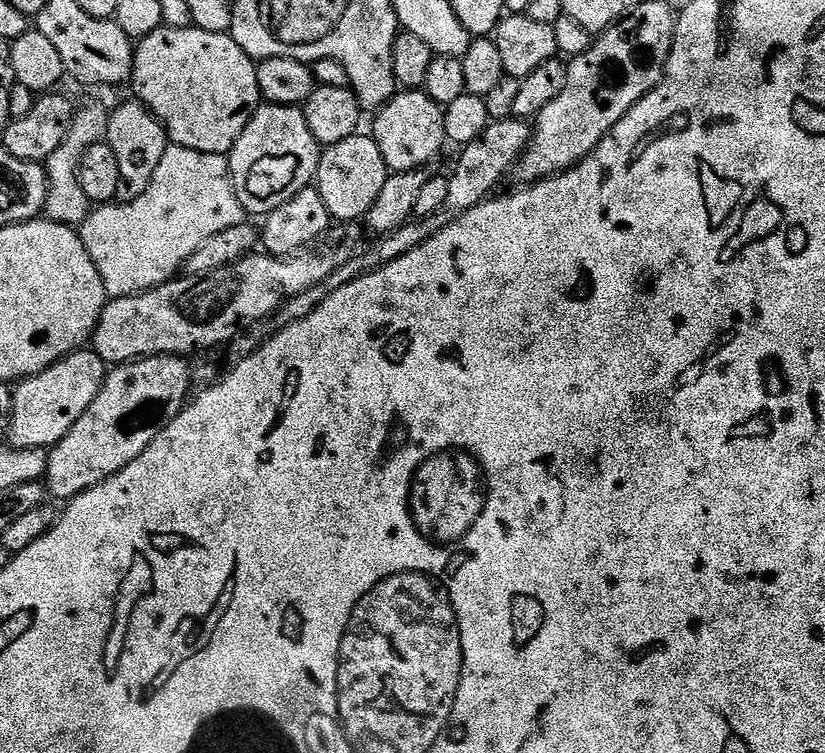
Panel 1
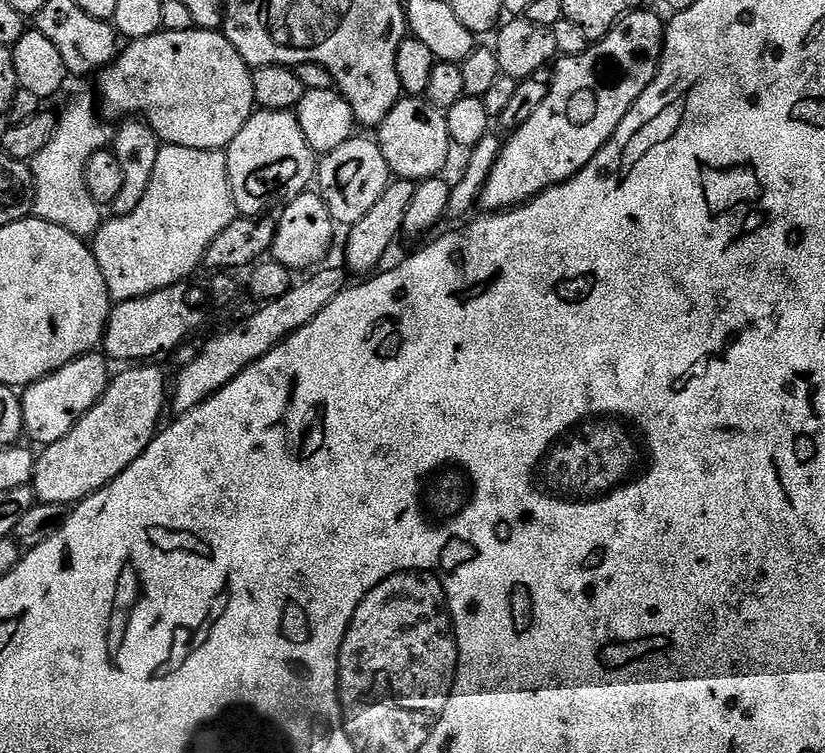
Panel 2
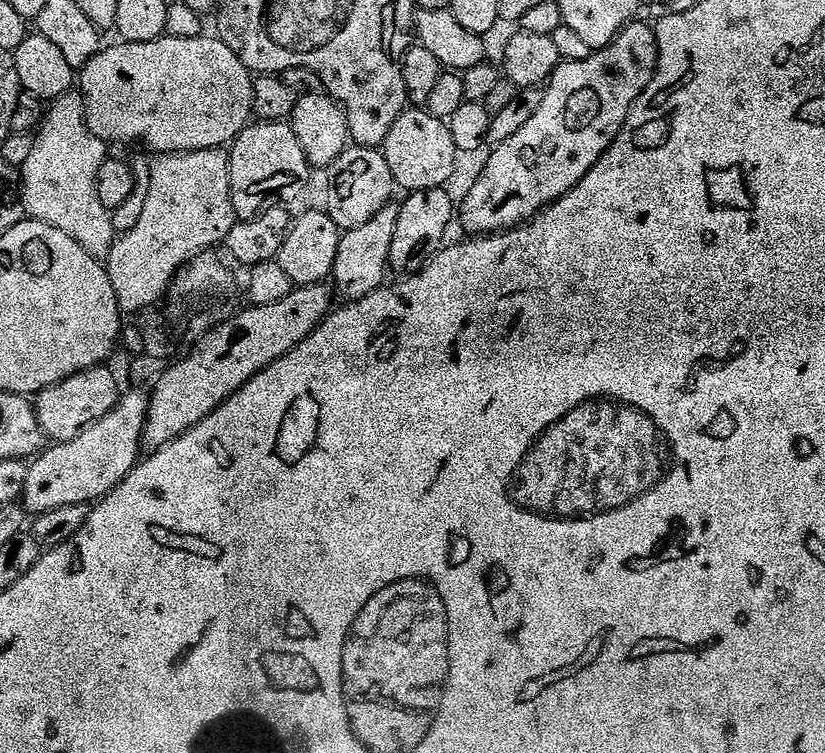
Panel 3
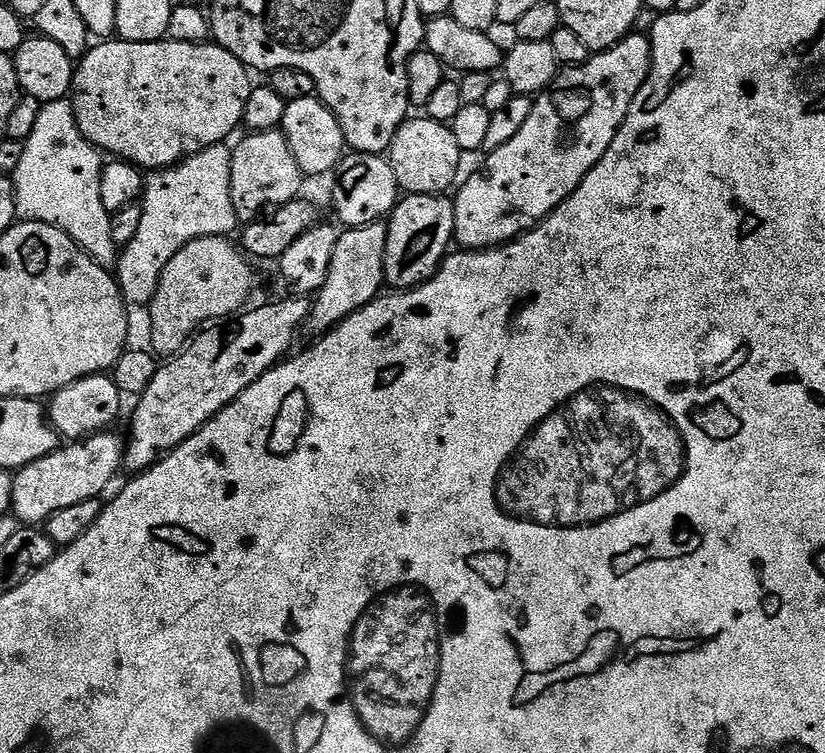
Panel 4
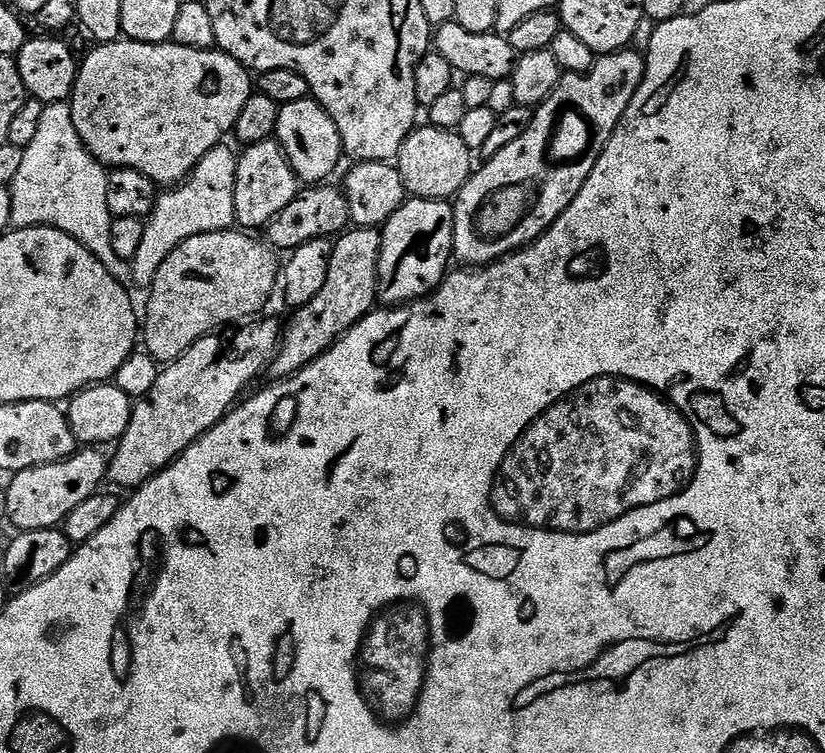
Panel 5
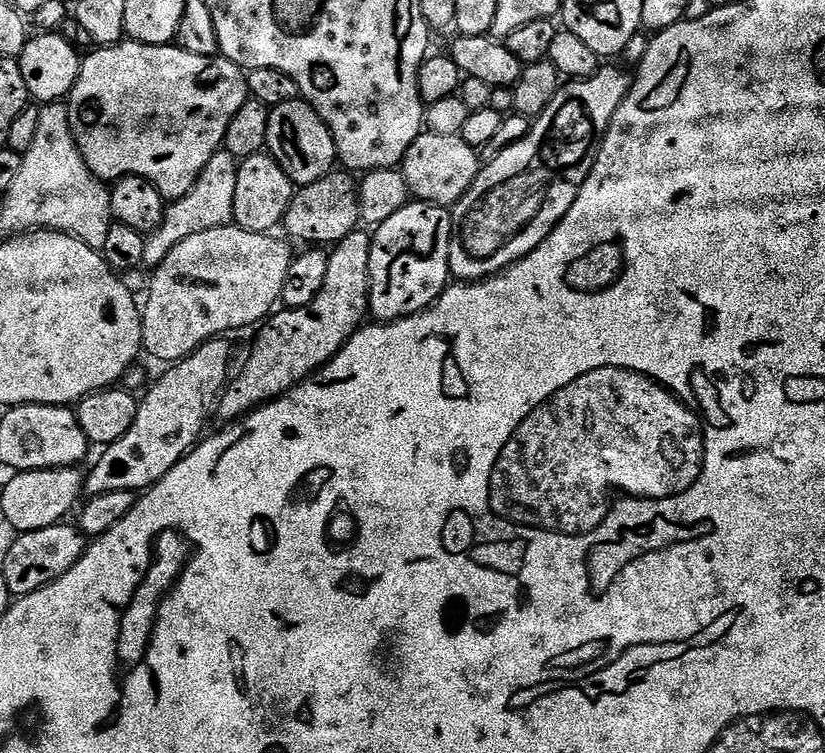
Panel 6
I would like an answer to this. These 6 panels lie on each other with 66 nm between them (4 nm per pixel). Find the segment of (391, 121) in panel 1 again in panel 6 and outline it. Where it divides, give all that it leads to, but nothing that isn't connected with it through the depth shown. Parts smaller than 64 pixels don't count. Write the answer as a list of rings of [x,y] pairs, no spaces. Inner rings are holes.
[[[429,131],[413,142],[402,161],[409,193],[417,201],[441,206],[455,206],[468,193],[481,167],[482,161],[477,149],[469,146],[460,135],[447,136]]]

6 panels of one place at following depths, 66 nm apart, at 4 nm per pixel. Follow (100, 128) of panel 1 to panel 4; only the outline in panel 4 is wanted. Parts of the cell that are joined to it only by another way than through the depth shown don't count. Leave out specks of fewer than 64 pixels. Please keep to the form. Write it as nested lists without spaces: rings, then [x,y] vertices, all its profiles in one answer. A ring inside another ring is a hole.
[[[71,99],[55,100],[49,104],[40,105],[40,113],[38,114],[38,123],[35,124],[34,130],[30,130],[27,140],[23,141],[24,149],[22,150],[22,162],[18,162],[18,170],[11,173],[10,179],[14,187],[16,187],[16,214],[21,221],[29,220],[30,222],[42,222],[46,226],[54,226],[58,230],[62,230],[71,240],[84,249],[94,260],[98,260],[102,267],[112,270],[116,267],[118,259],[118,246],[114,242],[114,237],[110,234],[110,226],[112,225],[112,213],[106,210],[106,206],[102,206],[102,170],[106,163],[105,157],[99,148],[96,148],[85,136],[78,126],[76,115],[72,109]]]

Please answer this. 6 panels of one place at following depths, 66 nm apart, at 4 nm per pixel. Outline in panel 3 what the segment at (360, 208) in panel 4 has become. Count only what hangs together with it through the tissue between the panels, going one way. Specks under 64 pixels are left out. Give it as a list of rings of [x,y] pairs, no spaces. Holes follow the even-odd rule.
[[[349,146],[338,157],[333,164],[326,169],[328,176],[328,205],[326,211],[330,218],[344,232],[354,230],[358,226],[363,226],[365,222],[370,222],[378,210],[382,210],[392,199],[394,193],[394,181],[390,174],[390,166],[386,166],[386,158],[380,148],[362,148],[359,146]]]

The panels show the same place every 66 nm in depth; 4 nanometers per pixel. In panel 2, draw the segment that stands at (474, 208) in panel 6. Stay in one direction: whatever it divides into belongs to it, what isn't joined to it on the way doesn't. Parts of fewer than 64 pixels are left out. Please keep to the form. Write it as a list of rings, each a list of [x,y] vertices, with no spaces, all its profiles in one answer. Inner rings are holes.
[[[644,11],[629,12],[582,54],[560,56],[555,61],[550,94],[538,111],[509,135],[512,137],[501,147],[498,162],[486,178],[478,203],[485,213],[527,204],[547,188],[581,172],[606,146],[660,69],[666,24],[658,13]]]

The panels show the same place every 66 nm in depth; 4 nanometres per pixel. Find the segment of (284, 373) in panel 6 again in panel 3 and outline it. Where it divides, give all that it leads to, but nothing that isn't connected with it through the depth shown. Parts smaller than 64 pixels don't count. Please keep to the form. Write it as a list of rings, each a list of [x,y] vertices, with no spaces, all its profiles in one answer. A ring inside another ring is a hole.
[[[389,202],[382,210],[378,210],[378,214],[374,214],[374,218],[370,218],[370,222],[341,235],[338,258],[334,258],[330,280],[335,291],[345,296],[345,301],[351,302],[369,296],[385,283],[384,268],[386,272],[389,267],[390,246],[394,242],[394,230],[398,228],[399,213],[400,204]]]

